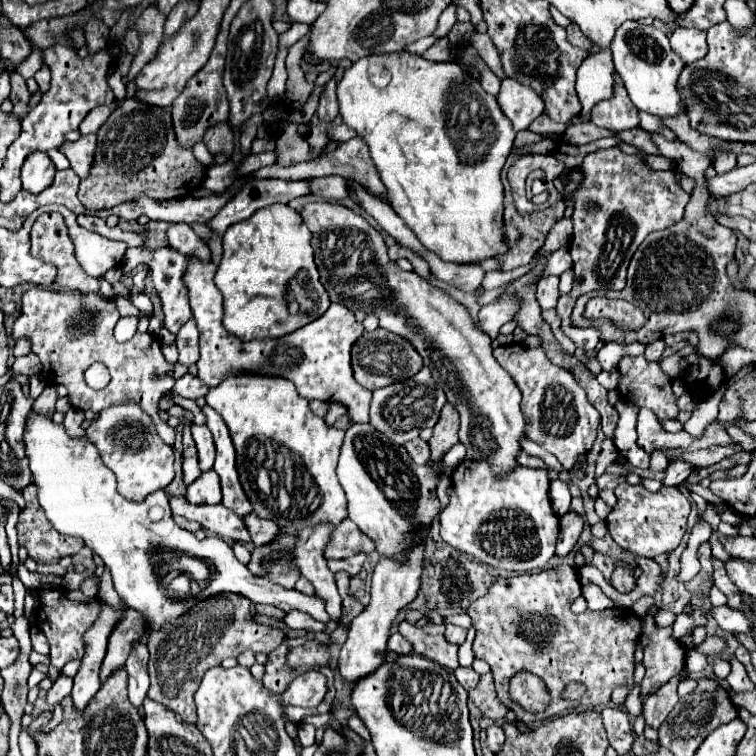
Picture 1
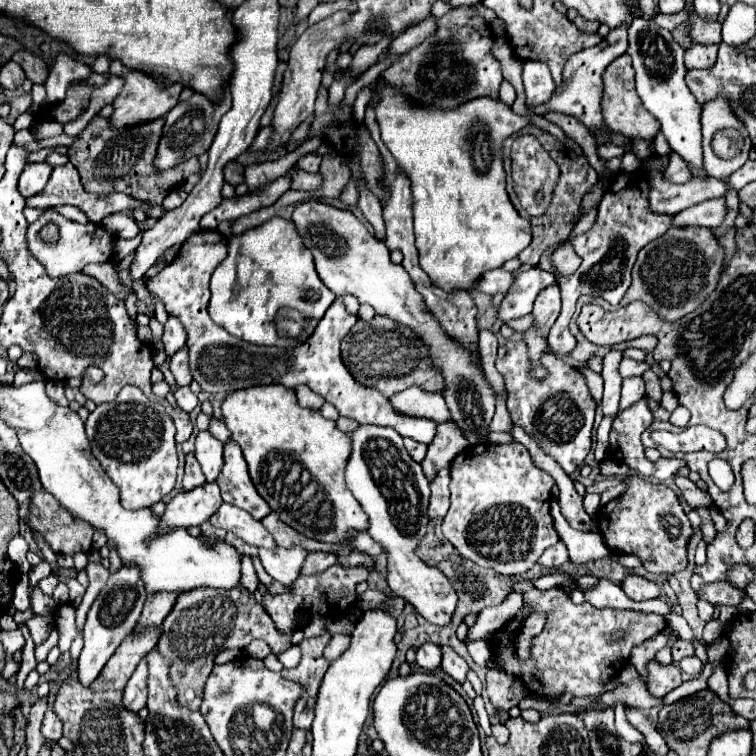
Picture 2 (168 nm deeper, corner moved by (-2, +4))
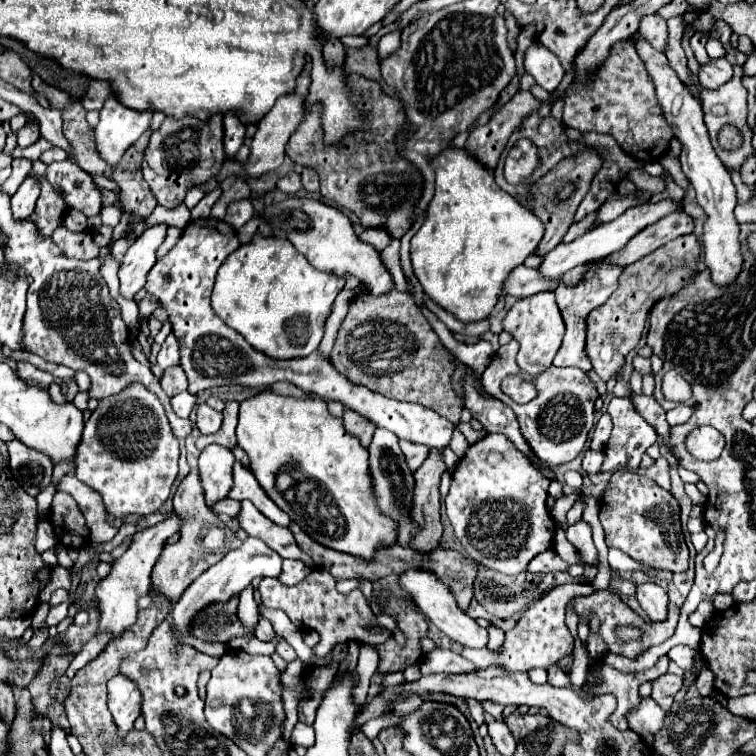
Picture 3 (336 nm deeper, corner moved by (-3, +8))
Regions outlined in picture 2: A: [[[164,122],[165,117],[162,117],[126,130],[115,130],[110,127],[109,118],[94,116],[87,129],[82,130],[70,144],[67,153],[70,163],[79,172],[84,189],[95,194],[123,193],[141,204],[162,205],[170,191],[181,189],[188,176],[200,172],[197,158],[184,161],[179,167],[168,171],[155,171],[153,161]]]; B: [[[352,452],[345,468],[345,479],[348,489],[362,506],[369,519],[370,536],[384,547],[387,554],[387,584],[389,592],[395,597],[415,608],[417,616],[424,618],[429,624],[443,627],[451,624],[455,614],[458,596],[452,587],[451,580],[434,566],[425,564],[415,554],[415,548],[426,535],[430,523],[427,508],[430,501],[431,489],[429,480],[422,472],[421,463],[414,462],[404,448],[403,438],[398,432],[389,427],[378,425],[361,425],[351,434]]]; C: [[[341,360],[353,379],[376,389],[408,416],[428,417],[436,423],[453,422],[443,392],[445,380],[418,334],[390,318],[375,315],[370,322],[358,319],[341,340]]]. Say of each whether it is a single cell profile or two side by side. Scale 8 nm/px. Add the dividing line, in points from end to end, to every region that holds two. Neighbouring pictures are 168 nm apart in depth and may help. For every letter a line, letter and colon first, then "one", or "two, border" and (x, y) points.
A: one
B: one
C: two, border (442, 393), (426, 391), (420, 386), (412, 385), (392, 394), (388, 398)

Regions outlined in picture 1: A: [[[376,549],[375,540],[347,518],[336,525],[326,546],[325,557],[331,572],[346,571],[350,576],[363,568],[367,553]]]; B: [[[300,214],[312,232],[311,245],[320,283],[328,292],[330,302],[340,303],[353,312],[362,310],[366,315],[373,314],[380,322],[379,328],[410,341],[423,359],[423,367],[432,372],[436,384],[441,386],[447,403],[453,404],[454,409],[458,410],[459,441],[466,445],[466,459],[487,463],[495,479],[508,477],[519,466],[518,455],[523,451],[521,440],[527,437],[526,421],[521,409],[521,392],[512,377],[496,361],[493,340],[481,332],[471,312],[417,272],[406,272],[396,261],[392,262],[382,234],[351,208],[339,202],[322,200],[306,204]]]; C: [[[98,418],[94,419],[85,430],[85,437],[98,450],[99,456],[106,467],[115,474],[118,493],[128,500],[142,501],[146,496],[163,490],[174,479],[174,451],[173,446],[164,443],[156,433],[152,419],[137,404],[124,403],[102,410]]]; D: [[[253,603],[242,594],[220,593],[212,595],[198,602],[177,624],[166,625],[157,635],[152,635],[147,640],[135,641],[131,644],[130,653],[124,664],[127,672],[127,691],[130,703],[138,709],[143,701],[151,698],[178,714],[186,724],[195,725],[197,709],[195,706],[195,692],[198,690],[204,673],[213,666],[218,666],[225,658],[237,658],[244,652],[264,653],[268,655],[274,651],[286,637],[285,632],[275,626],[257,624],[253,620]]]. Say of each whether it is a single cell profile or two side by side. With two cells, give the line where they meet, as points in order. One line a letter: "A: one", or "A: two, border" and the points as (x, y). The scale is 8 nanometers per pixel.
A: two, border (366, 553), (360, 550), (353, 555), (340, 558), (329, 557), (327, 559)
B: one
C: one
D: two, border (145, 640), (145, 646), (148, 650), (146, 671), (149, 686), (146, 692), (147, 696)

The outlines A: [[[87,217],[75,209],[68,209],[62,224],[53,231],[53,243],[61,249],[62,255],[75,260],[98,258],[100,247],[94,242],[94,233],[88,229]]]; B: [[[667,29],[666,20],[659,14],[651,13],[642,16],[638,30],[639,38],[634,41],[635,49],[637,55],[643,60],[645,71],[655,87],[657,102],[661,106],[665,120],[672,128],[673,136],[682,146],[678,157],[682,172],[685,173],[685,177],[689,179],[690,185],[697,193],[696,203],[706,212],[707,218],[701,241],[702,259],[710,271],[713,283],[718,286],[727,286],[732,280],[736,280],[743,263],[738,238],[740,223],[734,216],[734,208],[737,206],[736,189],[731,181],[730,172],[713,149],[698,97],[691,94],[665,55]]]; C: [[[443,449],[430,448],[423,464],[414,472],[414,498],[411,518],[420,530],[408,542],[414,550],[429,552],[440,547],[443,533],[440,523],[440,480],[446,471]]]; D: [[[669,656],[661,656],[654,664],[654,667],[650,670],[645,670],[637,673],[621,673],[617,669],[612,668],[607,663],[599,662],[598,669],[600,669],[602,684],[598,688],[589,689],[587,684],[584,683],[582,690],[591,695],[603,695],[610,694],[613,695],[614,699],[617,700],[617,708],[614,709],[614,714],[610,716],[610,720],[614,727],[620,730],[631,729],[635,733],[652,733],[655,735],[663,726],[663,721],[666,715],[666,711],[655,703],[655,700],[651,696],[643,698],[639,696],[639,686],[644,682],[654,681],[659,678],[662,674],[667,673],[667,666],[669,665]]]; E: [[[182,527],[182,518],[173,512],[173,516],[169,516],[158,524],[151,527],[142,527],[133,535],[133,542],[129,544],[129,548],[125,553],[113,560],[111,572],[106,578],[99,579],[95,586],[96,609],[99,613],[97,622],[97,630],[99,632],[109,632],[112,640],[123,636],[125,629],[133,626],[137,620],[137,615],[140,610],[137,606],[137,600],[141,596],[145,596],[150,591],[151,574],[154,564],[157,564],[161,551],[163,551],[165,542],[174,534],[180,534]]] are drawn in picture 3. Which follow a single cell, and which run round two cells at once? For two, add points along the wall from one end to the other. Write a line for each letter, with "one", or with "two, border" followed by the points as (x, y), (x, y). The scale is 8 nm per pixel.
A: two, border (62, 224), (73, 231), (87, 229)
B: two, border (639, 35), (646, 38), (658, 50), (663, 51)
C: one
D: two, border (641, 700), (628, 717), (629, 728)
E: one

